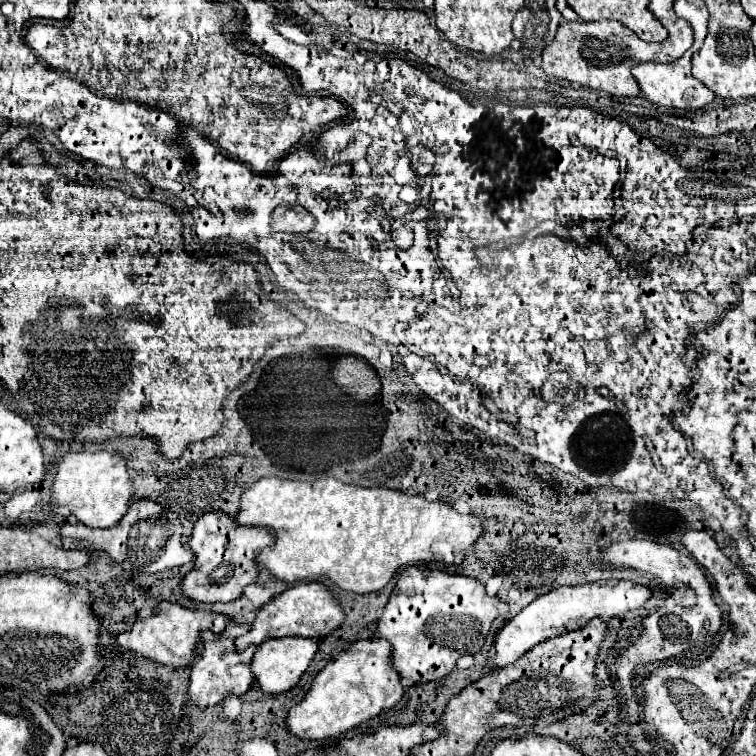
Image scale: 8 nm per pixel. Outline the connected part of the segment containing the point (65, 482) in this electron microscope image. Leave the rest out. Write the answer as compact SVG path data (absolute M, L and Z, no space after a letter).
M107 451L67 453L57 465L57 475L51 487L51 501L47 509L51 515L55 515L55 509L67 507L79 523L93 529L107 529L127 513L131 495L133 487L123 457Z

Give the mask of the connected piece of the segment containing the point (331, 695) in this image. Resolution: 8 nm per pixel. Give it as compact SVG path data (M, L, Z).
M383 639L353 643L335 661L329 661L313 679L307 695L287 713L287 729L307 741L337 737L394 707L403 697L397 671L391 667L391 647Z

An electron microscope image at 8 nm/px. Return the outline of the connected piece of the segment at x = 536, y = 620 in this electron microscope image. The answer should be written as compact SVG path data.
M595 581L595 583L585 583L577 587L559 587L553 589L545 595L539 595L531 605L527 605L519 615L509 619L503 629L497 633L493 647L489 649L489 665L491 667L505 667L515 663L521 655L525 655L531 647L537 643L557 637L565 631L585 627L593 617L599 617L603 621L609 621L615 615L623 615L631 609L641 607L647 599L651 597L651 591L643 585L631 583L631 581Z

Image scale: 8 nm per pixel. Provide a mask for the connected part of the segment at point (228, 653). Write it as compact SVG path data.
M209 631L203 633L203 651L191 665L191 673L189 673L187 693L189 693L191 701L199 709L205 709L205 707L219 703L227 695L243 695L253 683L253 673L249 669L253 653L255 653L255 647L249 647L243 653L239 653L233 649L233 639L229 639L229 637L225 639L225 637L213 635Z

